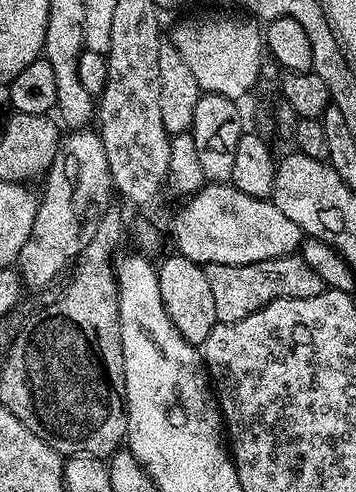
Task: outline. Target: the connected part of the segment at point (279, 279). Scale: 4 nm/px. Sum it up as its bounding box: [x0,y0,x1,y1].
[205,254,325,324]

